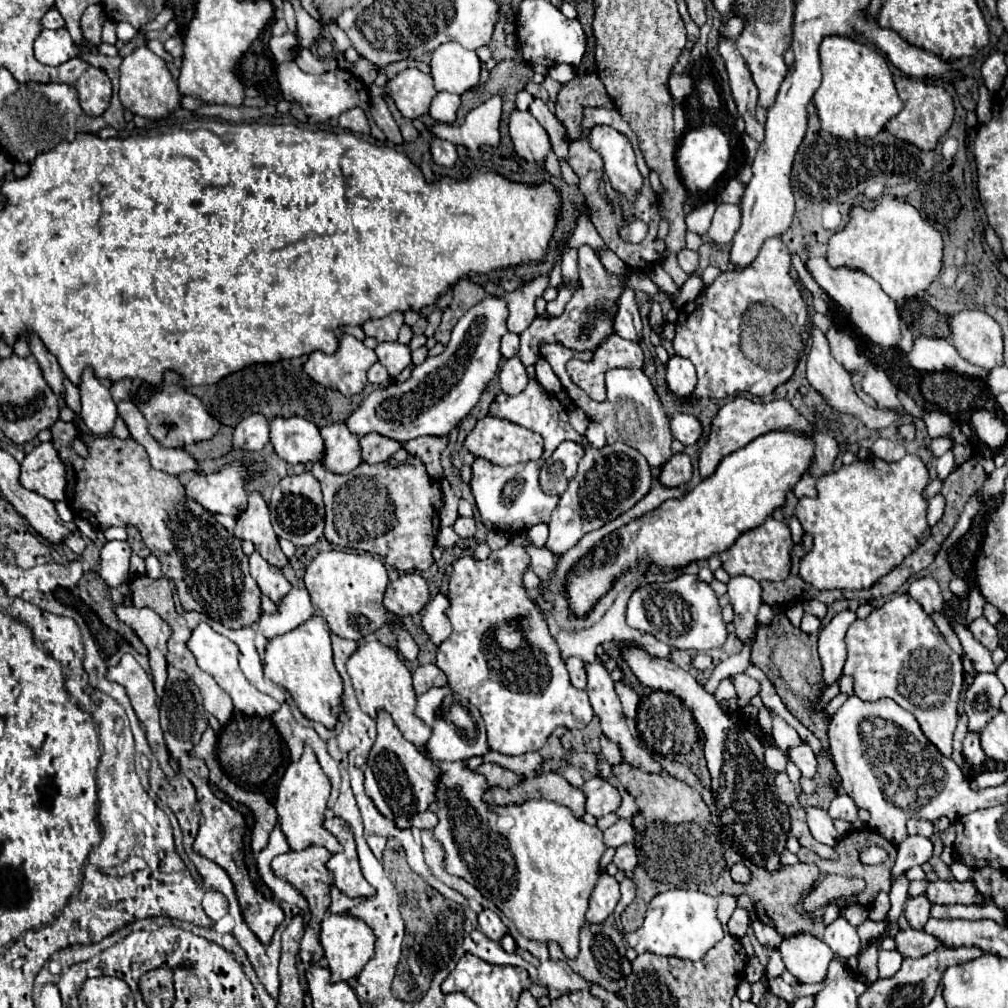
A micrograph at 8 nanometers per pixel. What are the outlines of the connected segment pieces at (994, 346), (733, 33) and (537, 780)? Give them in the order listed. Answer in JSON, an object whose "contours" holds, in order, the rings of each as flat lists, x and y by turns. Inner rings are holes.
{"contours":[[[963,309,949,317,949,343,969,363,991,371,1003,363,1003,337,993,317,979,309]],[[733,15,727,23,721,25,721,29,719,29,719,37,725,37,725,35,729,35,729,37,737,37,737,35,743,31,745,25,747,25,747,19,745,19,745,17,737,17,737,15]],[[541,773,537,777,525,777,513,789,487,789,483,801,487,805,507,807,507,805,521,805,529,799,547,799,555,801,571,809,571,813,581,819,585,815,585,795,579,789,573,789,561,773]]]}

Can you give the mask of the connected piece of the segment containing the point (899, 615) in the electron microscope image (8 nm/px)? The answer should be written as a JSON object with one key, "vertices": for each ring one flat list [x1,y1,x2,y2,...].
{"vertices":[[893,595,883,607,873,611,867,619,857,619,845,637,847,661,843,665,843,675,853,677,855,695,863,701,893,699,903,709,911,711,923,731,923,735,939,749,941,755,951,755,951,739,957,725,957,701,963,685,963,665,959,655,947,645,941,631,935,627,931,617,921,609,921,605,909,595]]}

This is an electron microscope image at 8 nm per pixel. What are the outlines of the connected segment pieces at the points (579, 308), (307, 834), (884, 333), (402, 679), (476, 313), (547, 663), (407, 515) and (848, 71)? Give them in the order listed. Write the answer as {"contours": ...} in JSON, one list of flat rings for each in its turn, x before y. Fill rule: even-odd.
{"contours":[[[589,245,579,247,579,281,581,287,573,293,571,301,567,303,565,311,557,319,547,319,547,317,537,317,523,333,521,333,521,347,519,347,519,357,523,365,535,365,539,359,539,345,549,343,549,341,561,341,565,347,575,349,575,351,585,351,591,349,595,351,597,345,613,331,613,313,617,311,617,297,621,293,619,281,615,275,609,275,595,251]],[[305,745,301,759,287,767,287,771,279,783,279,791,277,791,277,799,275,799,275,809,279,813,281,831,285,833,287,843,293,851,301,851,311,845,321,845,333,855,341,853,341,843,323,827,325,805,327,805,329,793,331,793,329,779,321,771,319,761,317,761,315,753,311,751,311,747]],[[809,257,805,261,805,269,811,273,811,277,817,281,821,289,827,291,827,295,839,303,853,323,861,329,861,333,871,339,873,343,881,347,893,347,899,343,899,329,901,329,901,317,897,311,897,305,889,299,889,295,873,281,867,273,859,269,849,269,849,267,831,267,827,259,823,257]],[[381,641,359,643,357,651,349,657,347,673,353,681,355,695,357,695,361,709,371,717,375,717,379,709,385,709,393,717,393,721,399,727,399,731,403,733,403,737,407,741,411,741,421,753,425,753,423,745,429,739,429,727,413,715,415,691,411,685,411,671,405,667,399,651,383,645]],[[499,295,487,297,473,305,453,327,451,341,437,357,427,357,415,367,405,383,377,387,355,409,345,425,357,437,379,433,399,443,431,435,447,437,453,427,477,405,485,385,493,379,501,361,501,337,507,333,507,301]],[[513,541,491,551,483,561,473,555,455,559,447,595,449,609,445,611,453,633,437,649,437,667,447,675,447,685,479,709,487,727,489,749,503,755,539,751,555,727,563,725,567,729,583,729,593,719,593,707,589,705,587,693,575,689,569,681,565,659,549,631,545,613,527,595,523,585,525,571,529,571,529,555,523,545]],[[315,463,311,473,321,483,325,501,325,539,329,543,385,557,383,561,387,565,403,573,425,571,433,565,431,549,435,541,431,541,431,537,439,533,439,509,443,501,439,483,429,479,423,463,405,463,397,467,387,463,361,463,345,475,329,473,323,465],[385,511,393,511,387,531]],[[825,37,819,47,823,81,813,95,813,103,819,113,821,127,839,139,867,139,875,137,885,123,895,117,903,103,895,91,893,75,887,59,849,37]]]}

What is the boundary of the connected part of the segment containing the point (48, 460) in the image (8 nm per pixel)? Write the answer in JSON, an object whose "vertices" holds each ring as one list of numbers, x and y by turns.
{"vertices":[[51,443,37,445,21,463,21,485,29,491,35,491,49,501,65,501,67,497,67,479,65,463,59,457,59,451]]}

